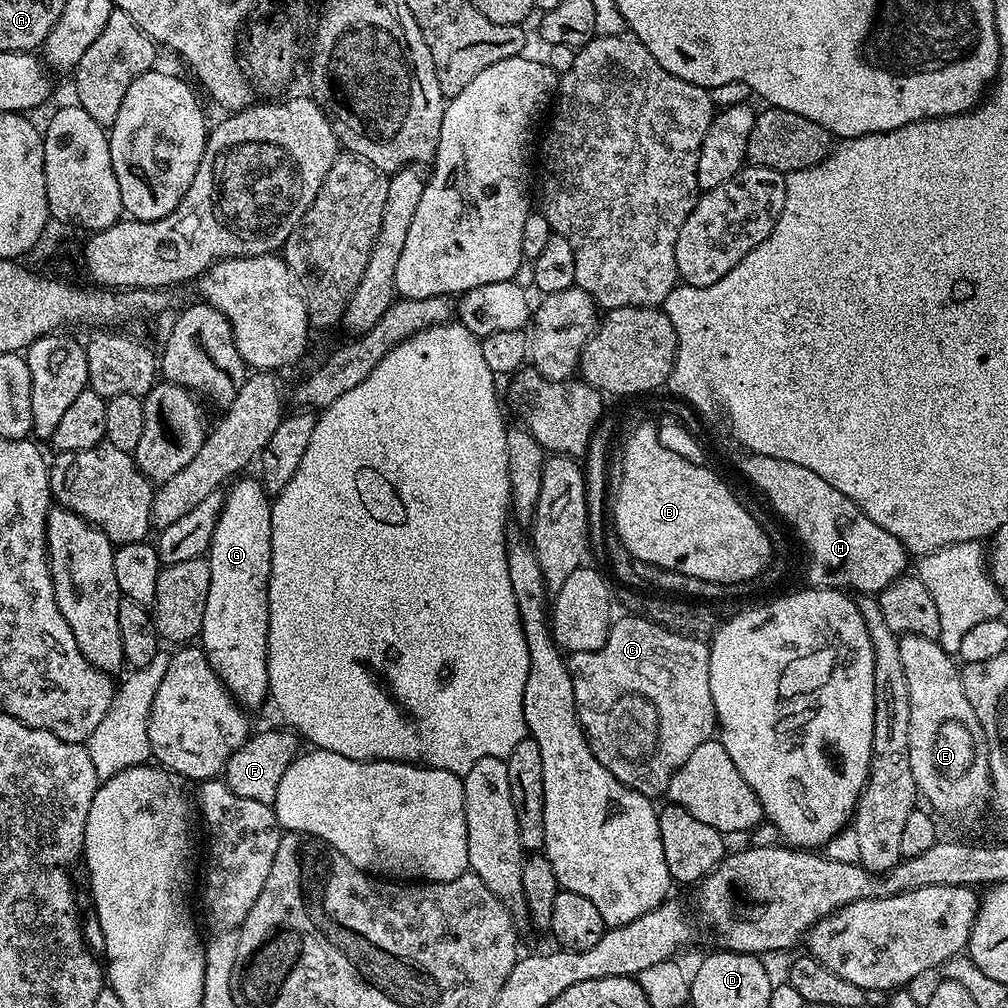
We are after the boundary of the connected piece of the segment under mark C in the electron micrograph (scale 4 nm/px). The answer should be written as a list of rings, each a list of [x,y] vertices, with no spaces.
[[[624,614],[621,620],[620,617],[613,619],[612,629],[608,632],[606,642],[601,648],[589,652],[574,652],[567,657],[568,673],[574,686],[576,713],[587,735],[590,750],[594,754],[594,758],[598,758],[598,762],[602,762],[602,766],[606,766],[606,770],[610,770],[610,774],[614,774],[614,778],[618,778],[618,782],[622,782],[627,788],[633,788],[635,792],[641,792],[642,795],[649,798],[656,798],[659,792],[661,795],[667,789],[672,773],[683,766],[686,758],[690,758],[690,754],[694,754],[694,750],[698,750],[698,746],[702,746],[702,742],[711,740],[717,735],[718,725],[714,710],[714,698],[710,694],[708,649],[709,645],[705,641],[683,636],[680,632],[672,632],[668,628],[650,622],[644,616]]]

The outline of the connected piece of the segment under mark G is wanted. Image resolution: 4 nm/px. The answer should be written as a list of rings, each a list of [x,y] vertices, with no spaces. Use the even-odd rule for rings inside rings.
[[[237,479],[227,489],[224,508],[206,553],[210,566],[210,594],[206,594],[206,614],[198,640],[210,666],[236,703],[245,710],[253,710],[269,699],[268,583],[272,577],[272,500],[259,479],[244,479]]]

